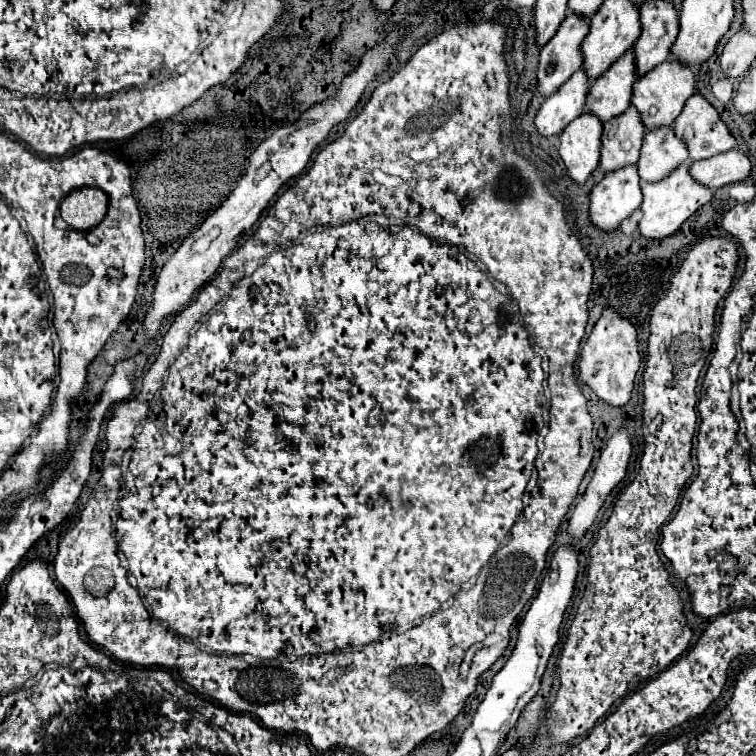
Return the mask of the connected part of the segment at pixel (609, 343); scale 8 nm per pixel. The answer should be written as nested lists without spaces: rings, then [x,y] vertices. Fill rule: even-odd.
[[[606,309],[582,347],[578,359],[580,381],[588,385],[604,403],[612,407],[622,407],[630,401],[630,393],[638,369],[640,369],[640,353],[638,353],[634,325],[628,319],[620,317],[614,309]]]

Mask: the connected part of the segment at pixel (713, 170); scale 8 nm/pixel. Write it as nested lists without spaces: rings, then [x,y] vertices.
[[[732,149],[704,161],[694,161],[690,165],[690,175],[694,175],[694,179],[698,179],[698,183],[704,183],[706,187],[718,189],[730,183],[744,181],[750,175],[750,169],[750,159],[742,151]]]

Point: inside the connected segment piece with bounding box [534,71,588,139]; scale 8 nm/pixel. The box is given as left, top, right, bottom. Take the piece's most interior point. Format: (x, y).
(567, 103)

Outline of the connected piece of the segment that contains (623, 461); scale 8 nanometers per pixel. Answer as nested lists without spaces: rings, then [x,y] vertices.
[[[626,429],[616,431],[614,437],[608,441],[606,449],[602,451],[602,455],[600,455],[600,459],[598,459],[598,463],[596,463],[596,469],[594,469],[594,475],[592,475],[592,479],[590,479],[584,495],[578,499],[576,509],[574,509],[574,513],[572,513],[570,521],[568,521],[568,535],[570,535],[574,541],[580,541],[580,539],[586,535],[586,531],[588,531],[590,525],[594,523],[600,507],[604,505],[604,499],[608,497],[608,493],[624,479],[626,469],[628,469],[630,453],[632,453],[632,445],[630,445],[630,435],[628,435],[628,431],[626,431]]]

